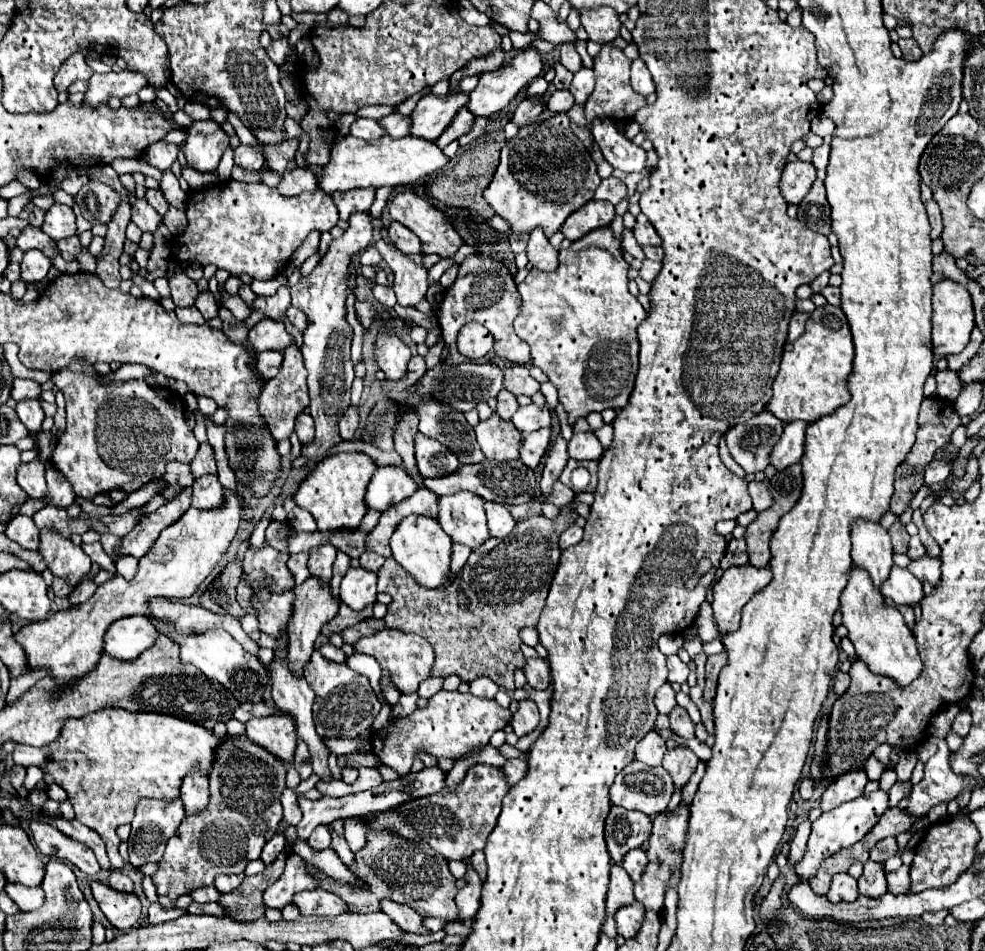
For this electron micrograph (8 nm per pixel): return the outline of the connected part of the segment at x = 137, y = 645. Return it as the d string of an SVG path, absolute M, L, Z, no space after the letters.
M133 615L115 621L105 635L105 653L115 659L137 659L153 647L159 633L147 615Z

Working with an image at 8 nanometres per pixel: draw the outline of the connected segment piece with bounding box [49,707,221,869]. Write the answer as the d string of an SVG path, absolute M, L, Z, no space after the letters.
M103 707L85 715L85 719L69 719L55 743L51 743L49 773L73 801L75 817L99 833L107 847L111 865L129 869L119 855L117 828L129 823L139 797L173 799L179 795L181 779L193 769L209 773L215 747L221 737L191 721L163 713L125 711L121 707Z

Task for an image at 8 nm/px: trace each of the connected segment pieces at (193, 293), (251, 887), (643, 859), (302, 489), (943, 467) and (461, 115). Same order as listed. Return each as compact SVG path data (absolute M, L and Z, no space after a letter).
M185 273L173 275L169 279L169 287L171 287L171 299L175 301L177 307L191 307L199 295L197 283L191 281Z
M283 851L273 863L269 863L263 873L245 877L245 881L235 891L221 895L219 905L223 905L229 911L231 919L255 921L263 917L265 905L261 903L261 895L269 885L273 885L281 877L285 869L285 859L287 859L287 851Z
M633 849L633 851L629 851L629 855L625 855L621 865L623 865L623 869L629 873L629 877L633 881L639 881L641 873L643 873L643 869L647 865L647 855L641 849Z
M365 453L331 455L323 463L319 463L319 467L315 467L315 471L299 485L299 491L293 495L293 499L299 507L307 509L315 517L319 531L357 529L367 513L365 489L375 469L375 461Z
M933 461L927 469L925 469L925 485L935 485L935 483L941 483L949 477L951 469L949 469L949 461L947 463L941 463L941 461Z
M461 107L461 111L453 117L453 123L449 123L449 127L441 133L441 137L435 141L439 147L447 147L453 139L459 139L463 133L469 131L471 123L473 123L473 115L469 111L465 111L465 107Z

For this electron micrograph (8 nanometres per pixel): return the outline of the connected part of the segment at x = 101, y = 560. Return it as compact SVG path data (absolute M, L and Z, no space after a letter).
M93 543L93 545L81 545L83 547L83 551L95 561L95 563L99 563L105 571L109 571L109 573L117 573L117 569L115 569L115 563L113 563L113 559L103 551L103 547L101 547L101 543Z

